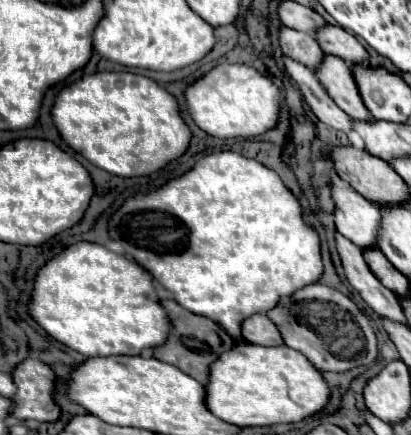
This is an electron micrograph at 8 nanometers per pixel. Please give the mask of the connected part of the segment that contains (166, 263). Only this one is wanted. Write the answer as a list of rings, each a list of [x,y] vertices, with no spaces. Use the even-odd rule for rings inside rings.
[[[221,150],[221,152],[213,152],[205,158],[201,158],[189,172],[181,174],[179,178],[169,180],[167,184],[159,186],[157,190],[151,192],[137,192],[131,194],[107,220],[107,228],[109,228],[109,236],[143,268],[149,270],[153,280],[157,284],[161,284],[167,292],[173,294],[173,300],[183,306],[189,312],[207,316],[211,320],[215,320],[217,324],[221,324],[225,328],[225,332],[233,338],[233,340],[241,340],[241,322],[251,316],[251,314],[265,314],[267,310],[271,310],[277,300],[281,296],[291,296],[295,290],[313,284],[319,280],[323,266],[321,266],[321,256],[319,256],[319,238],[315,234],[315,230],[311,230],[311,226],[305,224],[305,220],[301,218],[301,206],[295,200],[295,196],[285,188],[285,184],[279,180],[279,176],[265,168],[263,164],[259,164],[257,160],[245,158],[237,152],[229,152],[229,150]]]

